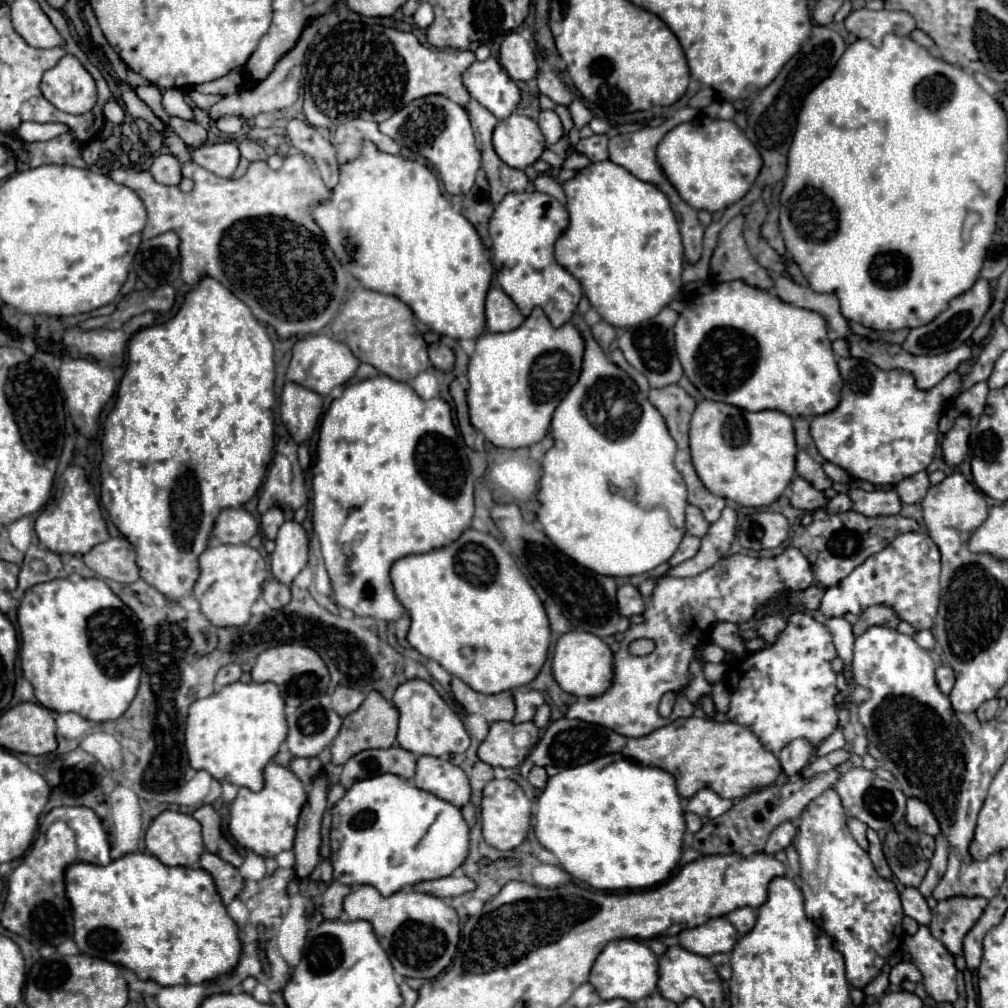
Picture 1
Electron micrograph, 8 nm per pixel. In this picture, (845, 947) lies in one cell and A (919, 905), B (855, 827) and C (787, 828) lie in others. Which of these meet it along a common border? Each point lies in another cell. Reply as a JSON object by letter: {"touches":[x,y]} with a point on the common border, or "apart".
{"A":{"touches":[901,905]},"B":{"touches":[854,838]},"C":{"touches":[796,834]}}

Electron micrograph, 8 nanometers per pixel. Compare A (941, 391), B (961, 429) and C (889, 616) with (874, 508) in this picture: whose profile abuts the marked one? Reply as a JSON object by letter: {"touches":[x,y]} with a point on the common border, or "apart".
{"A":{"touches":[884,486]},"B":"apart","C":"apart"}

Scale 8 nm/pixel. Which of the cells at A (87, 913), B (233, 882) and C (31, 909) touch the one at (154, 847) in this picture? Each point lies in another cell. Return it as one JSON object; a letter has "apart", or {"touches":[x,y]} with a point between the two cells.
{"A":{"touches":[165,863]},"B":{"touches":[199,859]},"C":"apart"}

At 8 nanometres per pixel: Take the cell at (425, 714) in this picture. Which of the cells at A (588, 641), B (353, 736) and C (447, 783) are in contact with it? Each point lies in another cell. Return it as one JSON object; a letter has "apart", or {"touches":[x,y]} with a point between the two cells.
{"A":"apart","B":{"touches":[398,719]},"C":{"touches":[433,755]}}

